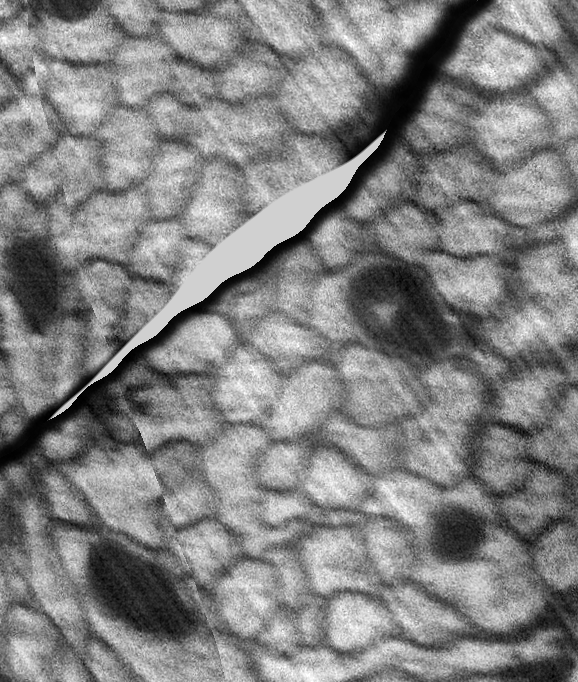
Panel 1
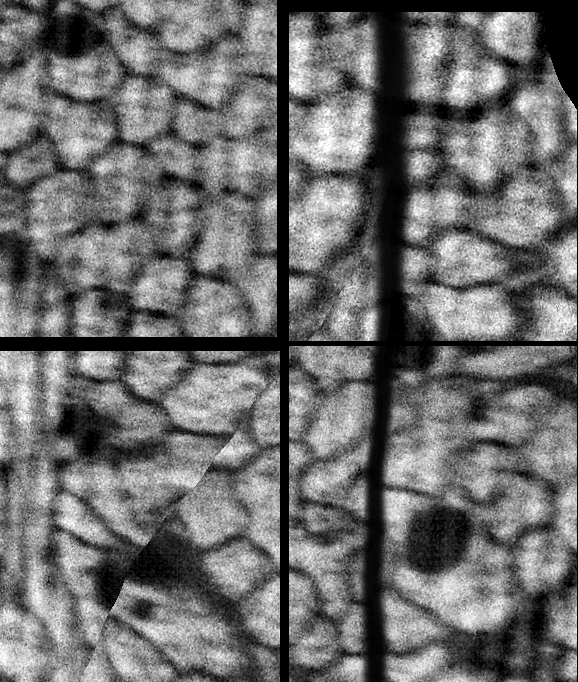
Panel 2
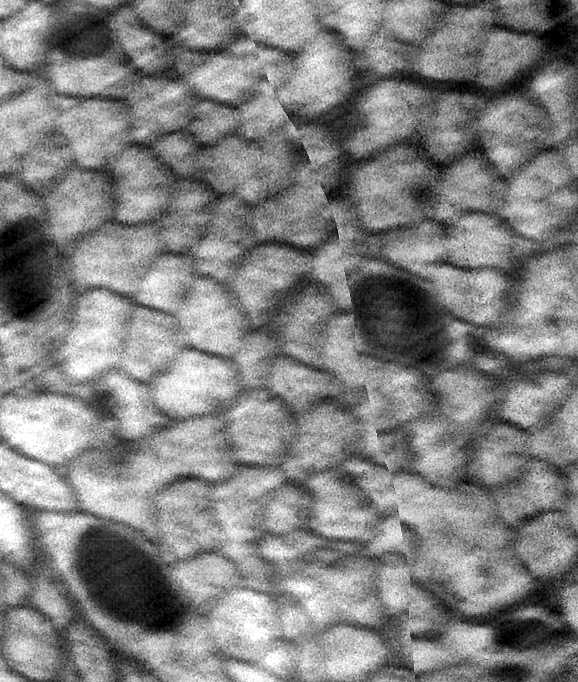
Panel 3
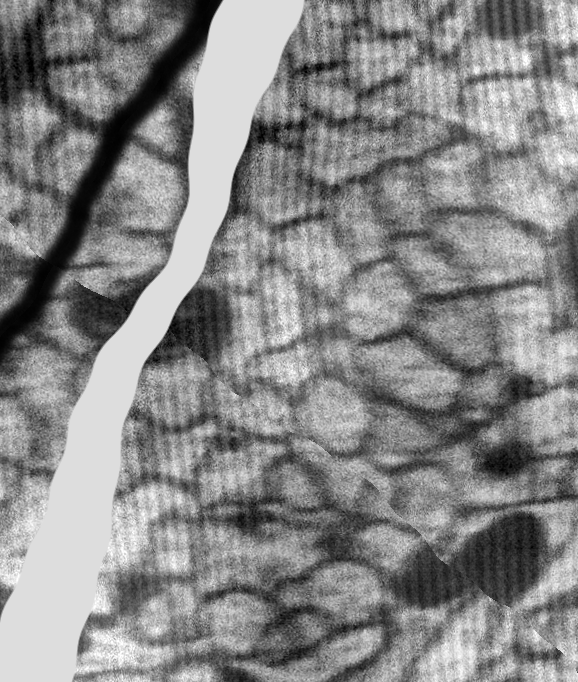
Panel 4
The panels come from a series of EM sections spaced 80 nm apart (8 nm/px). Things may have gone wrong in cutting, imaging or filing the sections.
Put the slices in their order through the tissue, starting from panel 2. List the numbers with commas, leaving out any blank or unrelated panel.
2, 1, 3, 4

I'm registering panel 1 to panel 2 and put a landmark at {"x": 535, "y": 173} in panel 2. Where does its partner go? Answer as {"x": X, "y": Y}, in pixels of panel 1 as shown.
{"x": 547, "y": 156}

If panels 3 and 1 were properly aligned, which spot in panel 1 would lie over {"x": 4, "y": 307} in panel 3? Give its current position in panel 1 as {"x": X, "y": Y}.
{"x": 9, "y": 316}

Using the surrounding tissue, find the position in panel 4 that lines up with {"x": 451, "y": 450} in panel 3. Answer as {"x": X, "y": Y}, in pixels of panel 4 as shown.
{"x": 58, "y": 433}

